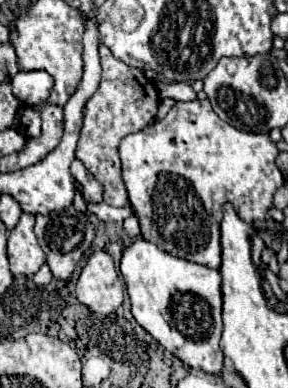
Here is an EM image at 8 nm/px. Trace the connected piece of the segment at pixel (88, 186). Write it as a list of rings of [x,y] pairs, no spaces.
[[[75,160],[75,162],[71,164],[71,174],[73,174],[73,178],[81,184],[81,188],[83,188],[83,198],[85,198],[87,202],[101,202],[101,200],[103,200],[103,186],[85,170],[85,166],[83,166],[81,160]]]

